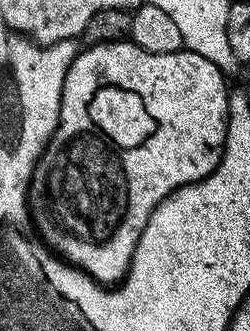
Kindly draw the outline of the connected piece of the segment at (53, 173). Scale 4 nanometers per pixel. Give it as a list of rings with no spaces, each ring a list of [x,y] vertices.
[[[130,40],[103,42],[97,46],[88,46],[77,53],[76,59],[66,72],[60,101],[60,119],[46,152],[36,162],[36,171],[28,187],[26,199],[30,207],[30,217],[38,231],[39,237],[46,243],[49,251],[55,252],[70,266],[86,272],[87,277],[97,284],[119,284],[124,281],[128,266],[134,256],[134,248],[158,204],[178,188],[189,186],[191,182],[201,182],[210,172],[218,168],[220,158],[224,155],[224,141],[228,131],[228,95],[226,75],[217,66],[210,64],[206,56],[198,56],[193,50],[179,50],[155,54],[138,48]]]

